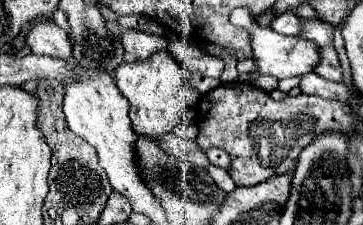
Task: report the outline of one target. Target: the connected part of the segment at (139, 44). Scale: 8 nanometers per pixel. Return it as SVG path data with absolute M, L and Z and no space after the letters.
M108 23L110 31L116 31L121 37L124 48L124 60L126 62L136 62L136 60L146 60L158 50L168 48L168 40L164 36L156 34L146 34L138 30L124 28L117 23Z

